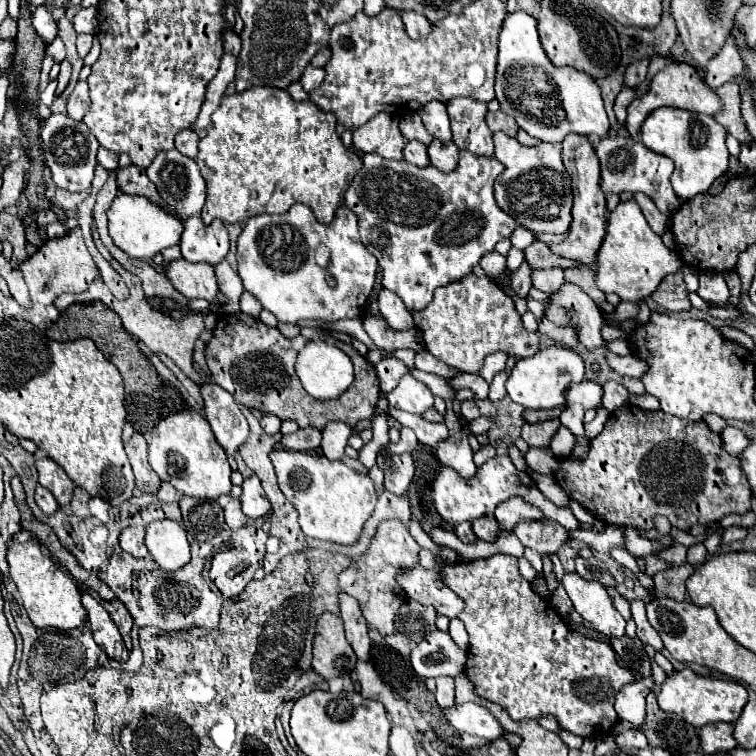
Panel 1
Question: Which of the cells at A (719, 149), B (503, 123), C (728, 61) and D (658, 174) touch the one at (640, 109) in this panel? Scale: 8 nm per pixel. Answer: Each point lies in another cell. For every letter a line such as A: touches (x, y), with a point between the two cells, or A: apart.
A: touches (672, 107)
B: apart
C: touches (708, 85)
D: touches (630, 134)

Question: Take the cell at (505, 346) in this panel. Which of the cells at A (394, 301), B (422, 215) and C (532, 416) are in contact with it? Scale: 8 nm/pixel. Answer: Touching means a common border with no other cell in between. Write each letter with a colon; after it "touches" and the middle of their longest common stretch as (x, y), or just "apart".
A: touches (413, 318)
B: touches (438, 288)
C: apart

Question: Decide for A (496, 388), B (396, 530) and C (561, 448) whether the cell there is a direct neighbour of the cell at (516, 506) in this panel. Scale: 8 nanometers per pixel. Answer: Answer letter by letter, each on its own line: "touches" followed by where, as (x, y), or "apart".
A: apart
B: apart
C: apart

